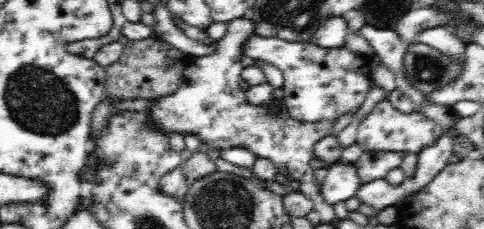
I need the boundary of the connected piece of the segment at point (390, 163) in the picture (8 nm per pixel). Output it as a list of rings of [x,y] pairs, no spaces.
[[[365,151],[356,161],[358,177],[362,184],[370,183],[376,179],[384,179],[392,169],[399,168],[403,157],[398,152]]]

